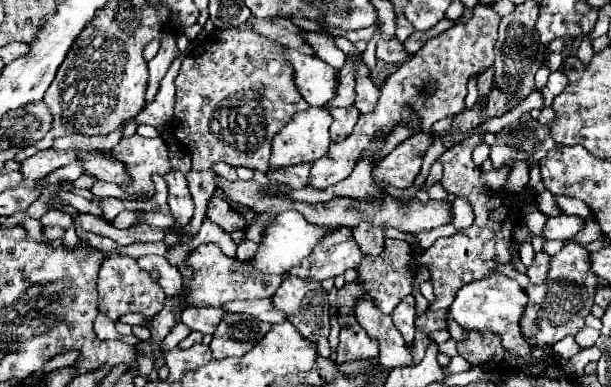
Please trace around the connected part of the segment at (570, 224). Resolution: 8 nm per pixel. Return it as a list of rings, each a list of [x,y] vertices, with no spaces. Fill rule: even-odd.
[[[558,215],[558,217],[548,217],[546,227],[544,227],[544,239],[560,239],[560,241],[570,241],[578,231],[584,229],[584,219],[576,215]]]

